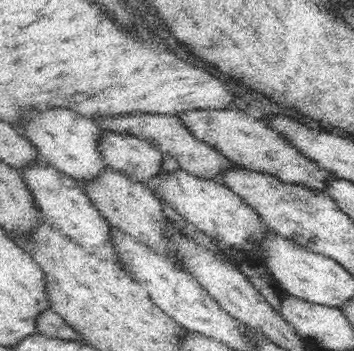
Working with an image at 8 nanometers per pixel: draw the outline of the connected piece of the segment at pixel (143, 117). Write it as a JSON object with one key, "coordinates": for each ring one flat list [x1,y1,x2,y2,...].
{"coordinates":[[133,112,126,113,125,115,97,116,94,120,95,123,98,123,105,130,138,137,150,143,164,154,173,156,177,159,181,169,197,177,218,181,221,172,224,172,227,168,237,166,208,143,203,143,196,137,193,137,193,134,182,124,182,121,176,115,164,116]]}

